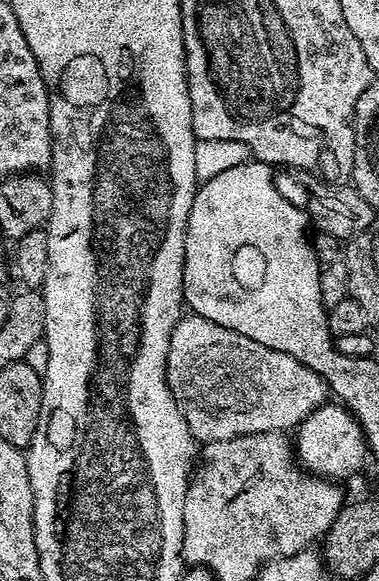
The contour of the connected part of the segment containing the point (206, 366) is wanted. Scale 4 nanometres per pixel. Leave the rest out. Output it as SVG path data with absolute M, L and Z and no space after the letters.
M195 314L181 315L170 334L166 382L170 386L170 394L174 394L178 410L182 410L182 418L186 418L193 440L197 442L262 432L284 434L298 428L306 417L330 400L327 382L310 370L310 366L290 358L290 354L282 354L282 350L270 350L270 346L262 346L262 342L246 338L246 334L234 334L234 330L226 330L226 326L218 326L218 322L210 322Z

